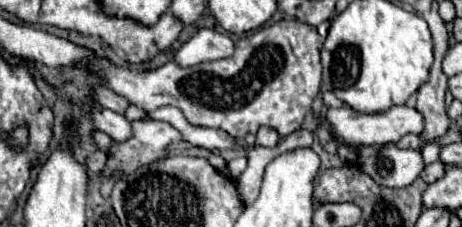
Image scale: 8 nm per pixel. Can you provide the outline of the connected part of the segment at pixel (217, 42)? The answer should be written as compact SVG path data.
M201 28L189 42L185 42L175 52L175 62L179 66L195 66L201 62L229 58L231 54L233 54L233 40L227 34Z

